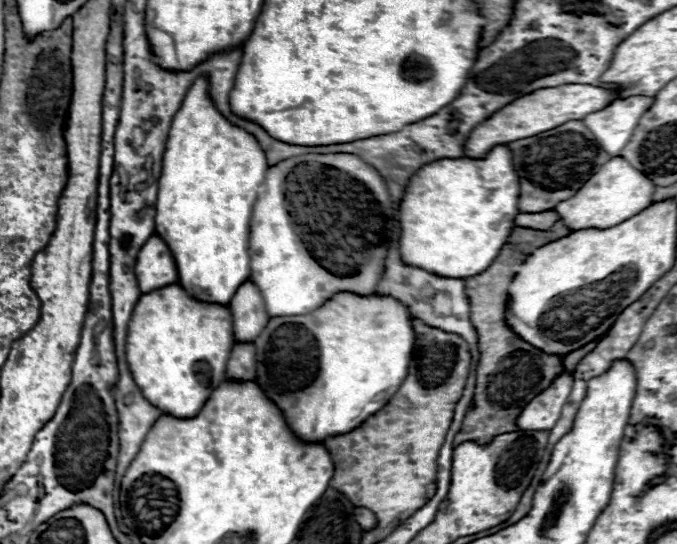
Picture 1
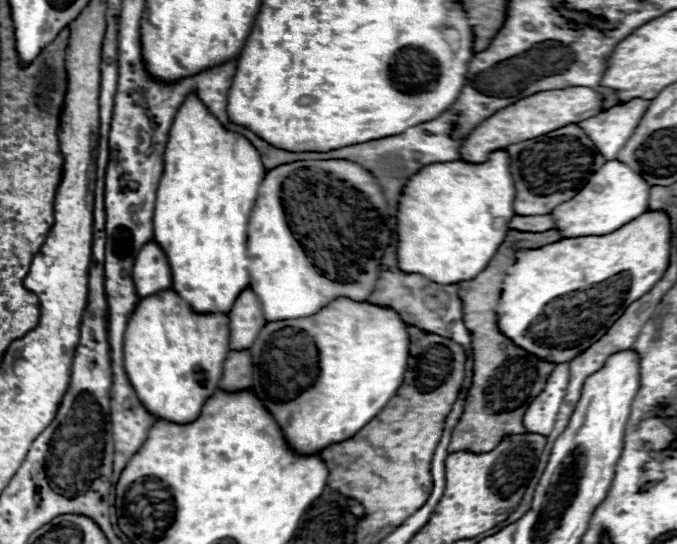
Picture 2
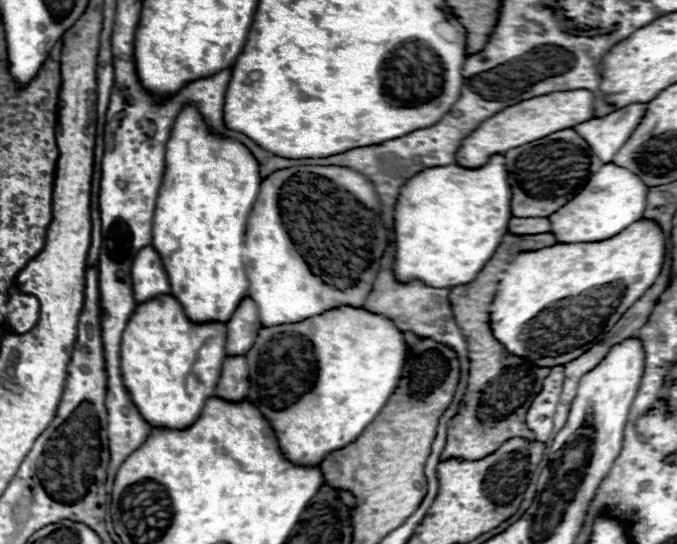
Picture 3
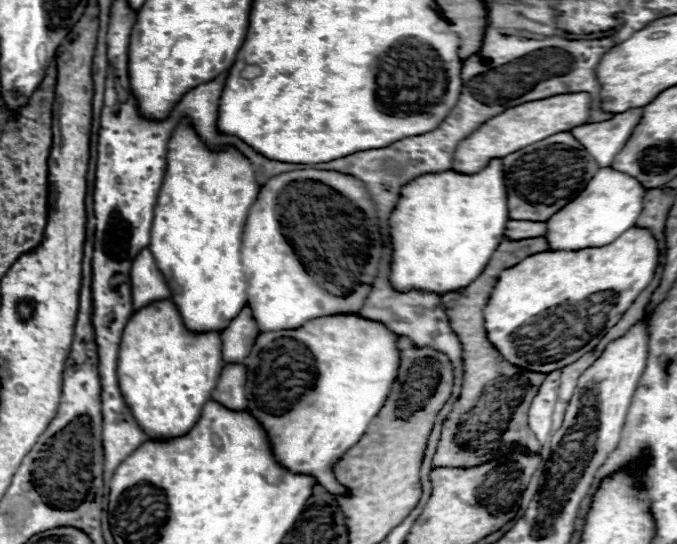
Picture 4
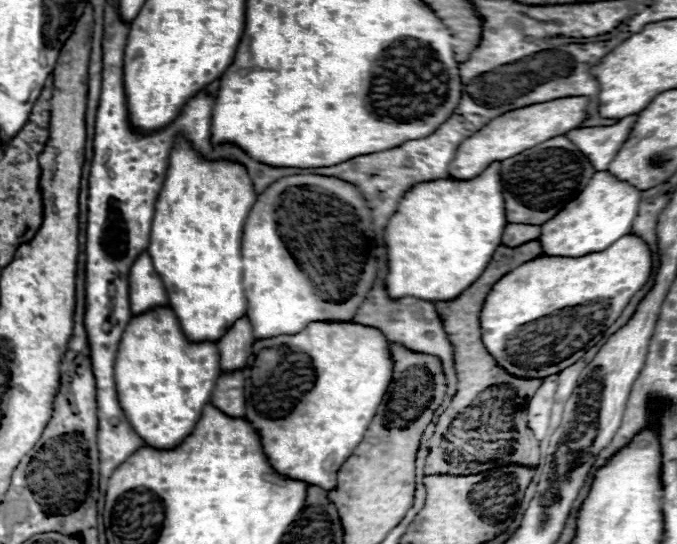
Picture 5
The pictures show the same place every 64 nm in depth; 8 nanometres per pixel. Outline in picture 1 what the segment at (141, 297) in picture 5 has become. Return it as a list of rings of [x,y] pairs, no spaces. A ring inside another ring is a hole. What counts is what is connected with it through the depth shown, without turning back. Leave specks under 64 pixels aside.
[[[154,234],[152,240],[148,240],[148,244],[144,244],[144,248],[140,250],[140,256],[136,260],[136,276],[144,294],[178,280],[174,256],[158,234]]]

